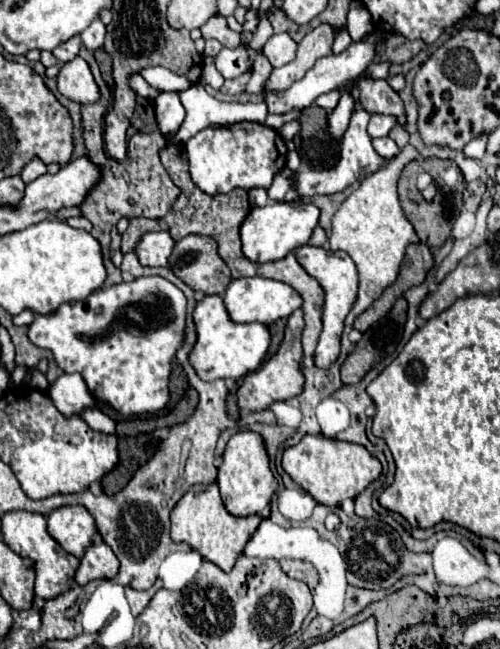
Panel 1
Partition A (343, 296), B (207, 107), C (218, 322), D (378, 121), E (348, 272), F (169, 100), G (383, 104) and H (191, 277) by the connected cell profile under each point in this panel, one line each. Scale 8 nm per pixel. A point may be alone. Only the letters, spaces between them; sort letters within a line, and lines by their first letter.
A E
B
C
D
F
G
H

